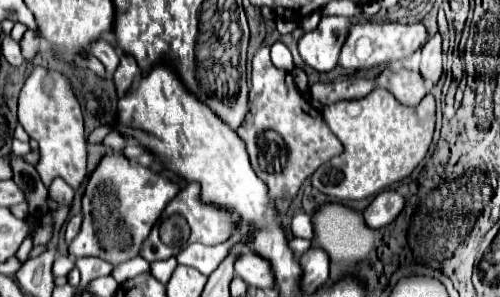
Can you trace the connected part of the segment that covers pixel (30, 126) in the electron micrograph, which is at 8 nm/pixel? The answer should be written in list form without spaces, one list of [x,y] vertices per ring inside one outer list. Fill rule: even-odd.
[[[34,67],[20,91],[18,121],[24,131],[38,141],[40,159],[34,167],[46,187],[54,177],[62,177],[72,189],[78,189],[86,177],[86,139],[82,127],[82,109],[70,89],[70,83],[56,71]]]

